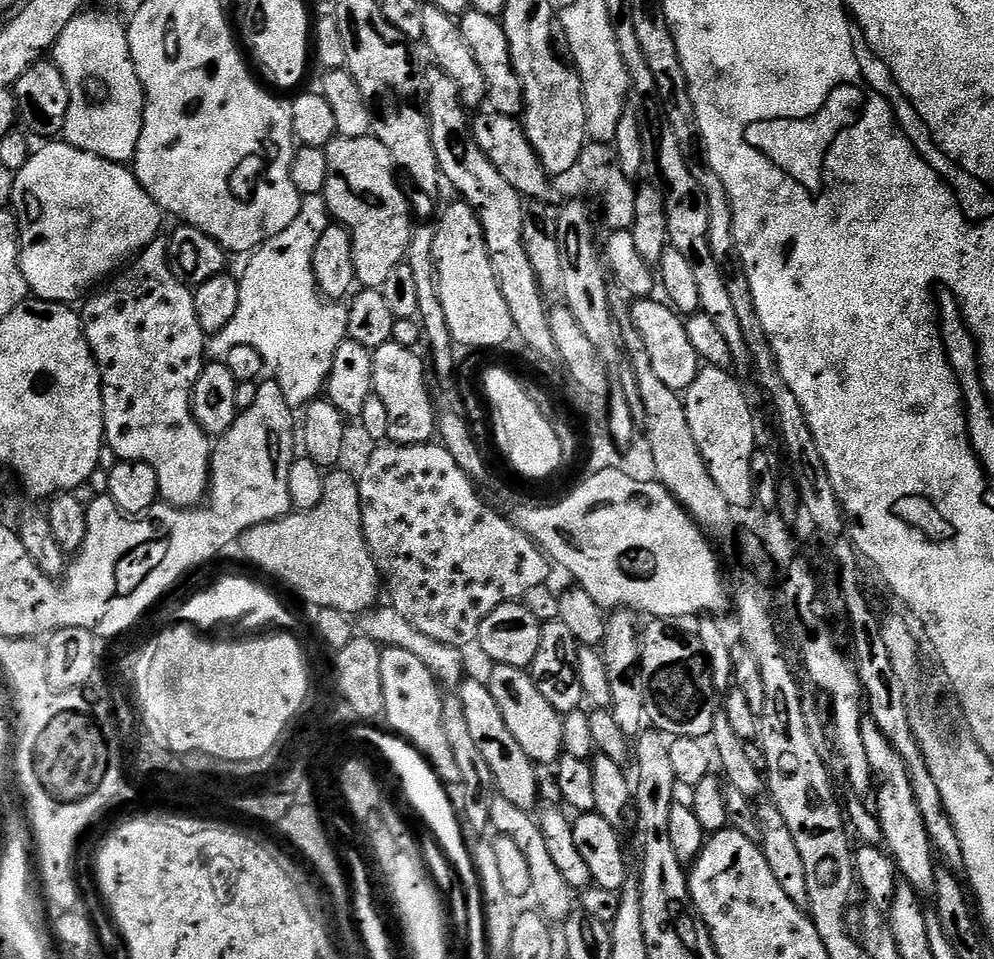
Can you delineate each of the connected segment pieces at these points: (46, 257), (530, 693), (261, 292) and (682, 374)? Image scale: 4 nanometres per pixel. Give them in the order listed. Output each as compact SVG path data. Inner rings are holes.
M67 142L41 144L44 145L28 157L26 166L15 172L10 208L20 226L20 265L29 293L35 299L71 305L76 302L72 300L79 301L89 291L91 284L99 285L103 276L111 277L125 261L157 239L166 216L154 198L146 194L131 167L103 160Z
M495 665L493 672L486 676L490 694L494 694L494 702L498 702L498 710L506 718L506 726L510 726L510 734L514 734L518 746L526 750L526 754L537 766L552 766L565 755L564 750L564 716L546 698L542 698L542 690L532 681L531 675L523 668Z
M305 195L298 218L247 257L244 276L239 277L238 311L230 318L230 326L206 344L207 355L212 358L230 354L234 346L254 346L282 386L286 402L293 406L307 406L325 391L334 350L348 335L347 307L320 293L312 269L314 246L329 223L323 195Z
M640 298L631 305L632 324L639 330L650 360L654 366L658 378L670 386L670 390L678 393L687 392L689 386L698 378L702 367L702 361L694 348L694 342L690 342L690 334L686 332L686 320L683 315L667 303L659 304L656 298Z

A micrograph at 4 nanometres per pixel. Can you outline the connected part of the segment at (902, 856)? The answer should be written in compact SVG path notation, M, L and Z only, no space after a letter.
M865 718L862 722L862 743L866 746L866 759L870 761L874 777L874 811L880 820L887 851L896 861L899 875L916 891L917 896L935 897L938 864L934 859L930 838L926 834L926 822L922 822L922 810L918 808L918 798L914 796L914 786L906 770L906 762L902 762L902 754L892 748L876 720Z

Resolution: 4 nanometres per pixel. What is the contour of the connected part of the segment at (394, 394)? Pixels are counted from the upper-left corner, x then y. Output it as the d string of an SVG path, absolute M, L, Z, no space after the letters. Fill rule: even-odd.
M395 342L383 344L372 353L372 391L386 402L386 415L390 417L388 440L393 444L427 444L437 435L438 408L432 405L432 396L428 393L430 376L424 373L425 357L423 360L418 353Z

